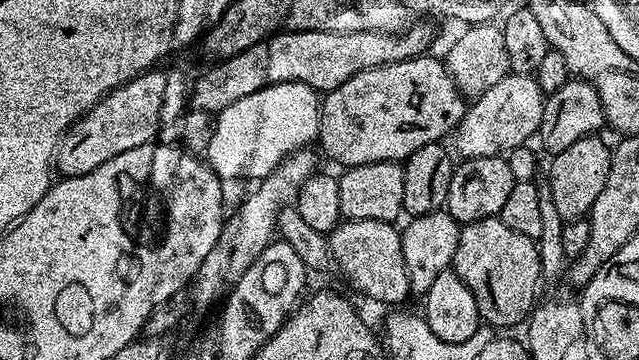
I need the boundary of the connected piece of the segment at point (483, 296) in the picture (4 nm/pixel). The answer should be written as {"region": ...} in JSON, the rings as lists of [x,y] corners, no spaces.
{"region":[[[501,216],[467,221],[459,228],[452,268],[464,279],[464,287],[472,291],[479,318],[487,326],[521,326],[533,313],[539,296],[538,281],[543,280],[538,242],[528,235],[520,235],[520,231],[512,231]]]}

